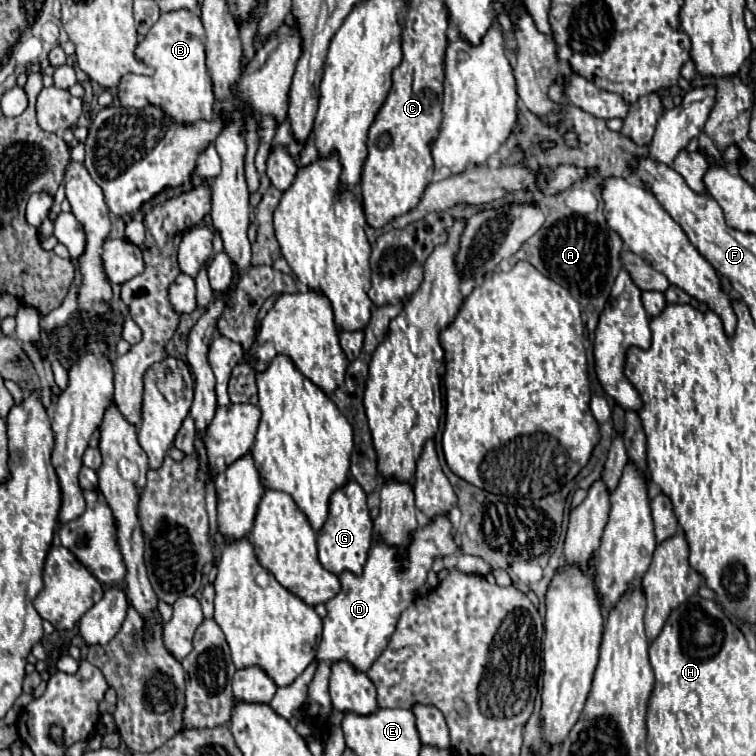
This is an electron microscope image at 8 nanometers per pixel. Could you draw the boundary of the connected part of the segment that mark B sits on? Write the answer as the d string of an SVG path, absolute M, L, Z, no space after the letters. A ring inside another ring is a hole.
M174 10L168 14L162 14L158 22L150 28L146 38L138 44L136 56L150 68L154 68L152 76L124 76L120 80L120 92L118 98L122 106L126 108L144 108L148 104L160 106L172 120L176 122L196 122L196 120L212 120L214 116L214 90L212 90L212 78L206 68L206 36L204 26L200 22L200 16L190 10Z

